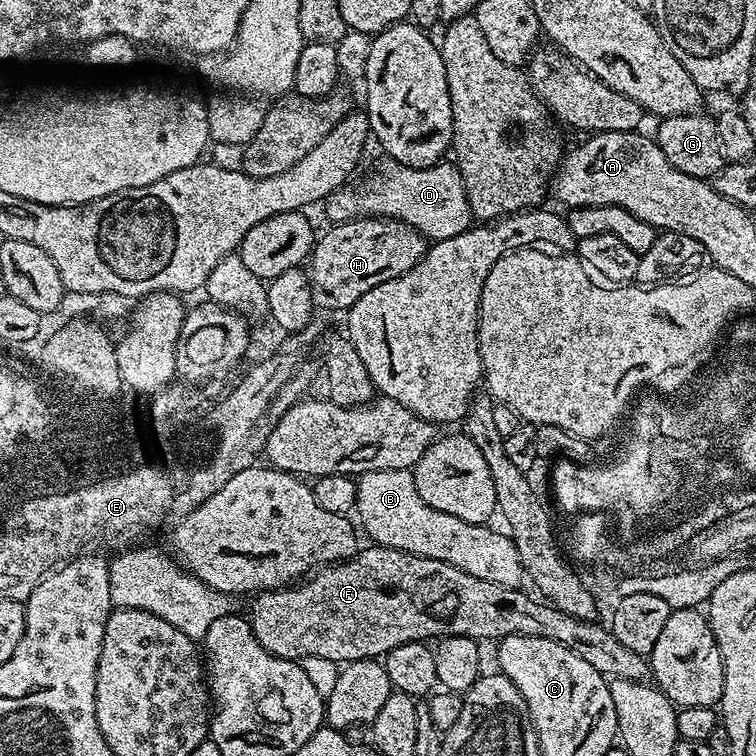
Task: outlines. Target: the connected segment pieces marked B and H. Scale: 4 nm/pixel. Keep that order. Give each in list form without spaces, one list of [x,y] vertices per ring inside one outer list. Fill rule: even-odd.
[[[406,469],[378,470],[377,472],[364,472],[358,476],[356,483],[356,505],[355,515],[360,515],[359,527],[365,528],[368,531],[368,536],[373,545],[382,548],[397,548],[403,552],[411,552],[414,556],[425,556],[426,558],[434,558],[435,560],[445,560],[450,562],[450,566],[458,566],[458,570],[466,570],[466,574],[474,574],[474,578],[482,578],[486,582],[494,582],[498,586],[506,586],[507,588],[520,588],[520,576],[522,580],[522,569],[520,566],[520,555],[514,546],[512,537],[505,534],[503,531],[495,532],[492,526],[482,524],[471,524],[470,522],[462,522],[462,518],[454,518],[454,514],[442,514],[442,510],[434,510],[430,506],[426,506],[426,502],[422,502],[422,498],[418,498],[418,490],[414,486],[414,478],[412,473]]]
[[[361,218],[332,224],[319,233],[306,264],[313,305],[317,309],[352,308],[374,286],[382,286],[382,282],[390,282],[390,278],[410,271],[425,251],[424,237],[400,220]]]

